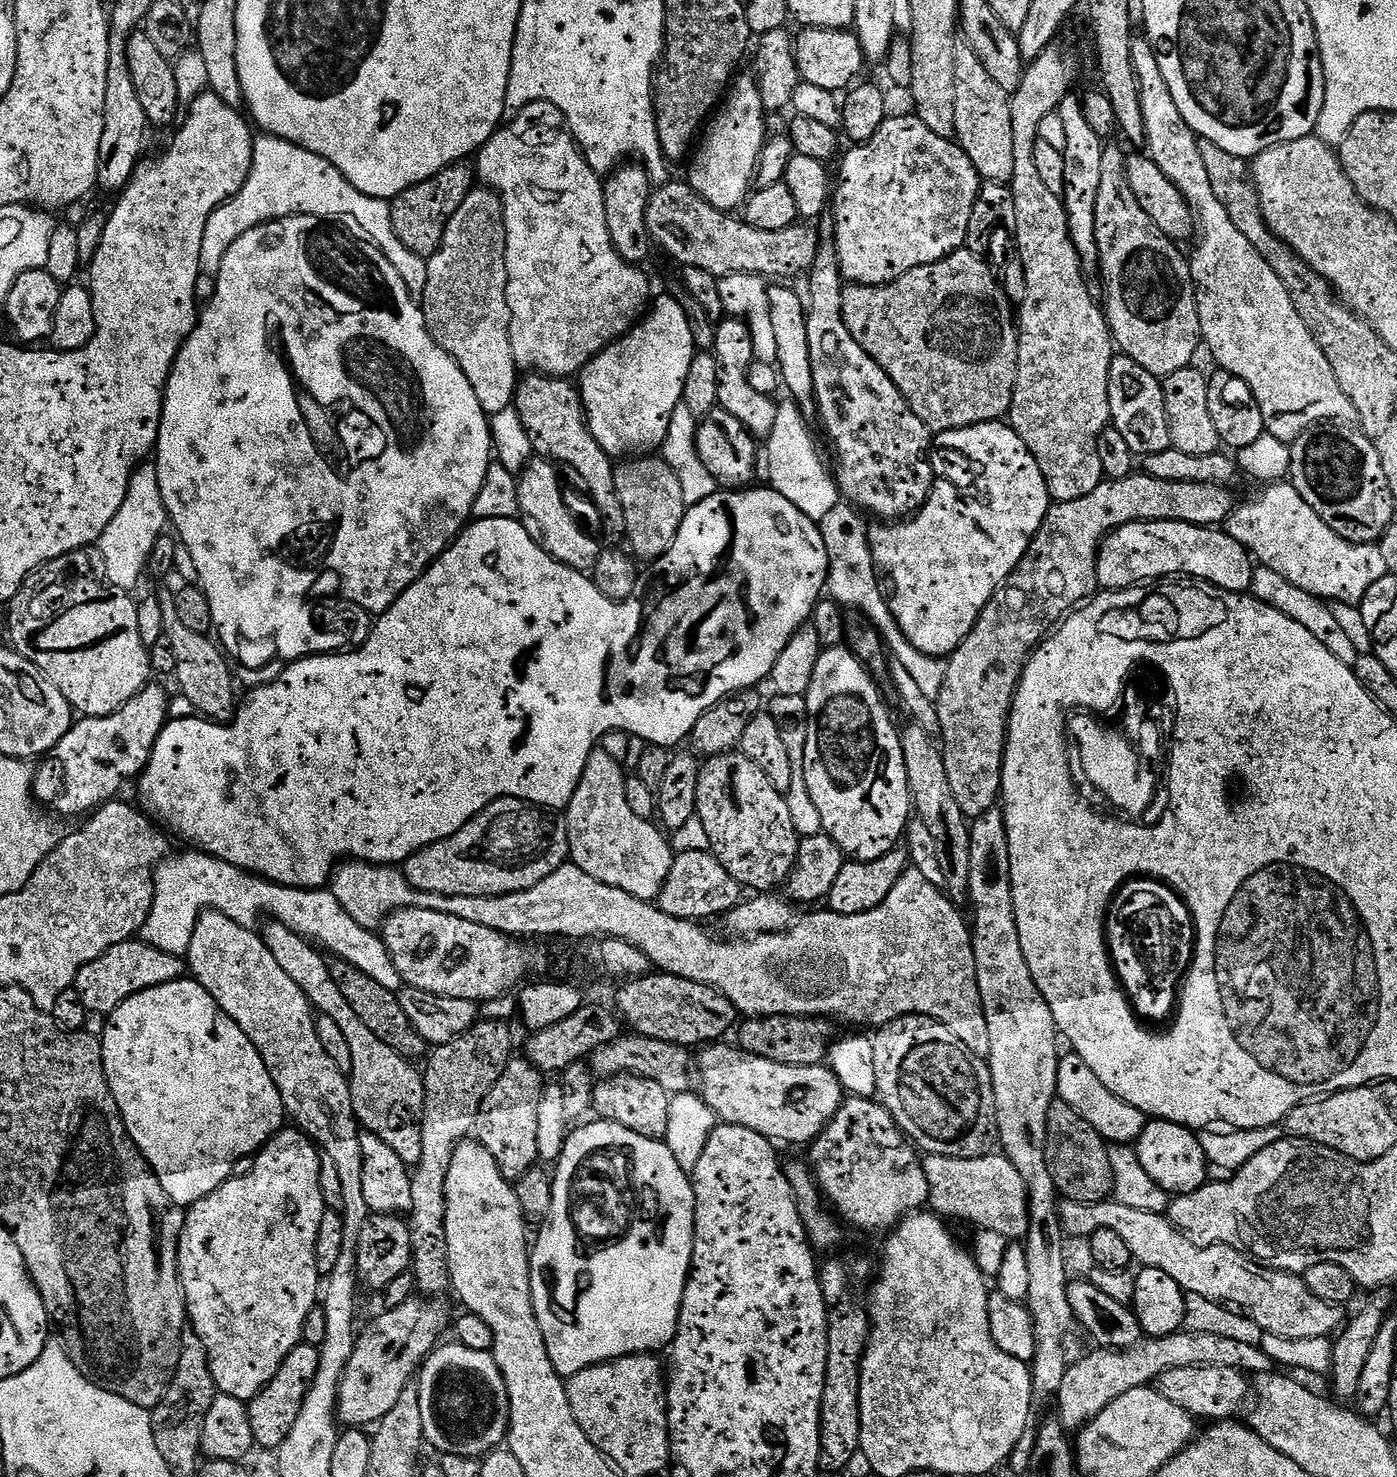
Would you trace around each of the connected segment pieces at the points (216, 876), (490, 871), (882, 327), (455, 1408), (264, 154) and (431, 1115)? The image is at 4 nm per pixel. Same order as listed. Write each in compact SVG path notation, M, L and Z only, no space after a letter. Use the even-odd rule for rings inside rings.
M188 851L192 852L184 852L181 856L169 855L154 869L154 902L144 923L144 943L166 954L183 957L190 946L190 938L194 938L198 918L209 908L251 929L257 927L256 919L263 912L269 912L275 923L285 924L325 953L332 952L328 954L335 959L350 962L350 966L370 974L370 978L386 986L386 990L401 991L400 974L383 939L375 931L358 926L358 922L342 910L342 902L334 898L332 891L324 888L287 888L245 872L243 868L235 868L230 862L210 856L207 852Z
M507 796L505 800L496 800L490 806L483 808L473 820L466 822L466 826L462 826L462 830L458 830L450 838L439 840L415 852L402 865L406 882L410 882L412 888L422 890L426 894L442 894L443 896L505 896L506 894L514 894L522 890L530 890L530 886L538 886L538 882L542 882L542 878L550 878L550 874L554 874L554 870L558 870L563 864L569 863L568 842L562 842L562 846L556 848L554 854L548 854L536 866L530 866L530 868L526 868L522 872L506 872L506 870L498 870L498 868L490 868L490 866L466 860L466 850L474 844L474 838L478 836L476 830L474 830L474 823L480 824L478 828L482 828L490 818L502 818L502 816L494 816L494 814L498 814L502 810L510 812L508 808L512 808L512 798ZM528 870L534 870L534 878L528 878Z
M962 247L938 262L917 266L889 284L845 287L842 314L850 334L854 334L854 342L886 370L929 433L1000 422L1011 413L1018 374L1018 320L1012 301L985 257L975 256L967 247Z
M459 1342L439 1345L426 1361L427 1367L436 1372L454 1370L474 1372L478 1380L471 1382L471 1388L479 1392L465 1400L445 1400L441 1395L440 1384L436 1380L419 1381L419 1402L422 1409L422 1422L425 1441L443 1455L470 1456L482 1458L501 1447L506 1440L509 1420L509 1398L506 1394L505 1380L498 1370L491 1351L470 1349Z
M267 134L257 135L255 141L250 174L242 190L238 190L238 194L226 203L219 204L206 222L200 259L203 271L219 272L230 246L234 246L246 230L254 230L269 220L280 220L283 216L344 216L355 222L360 231L380 247L382 254L390 258L394 270L402 274L402 282L406 282L412 295L423 297L428 285L428 261L414 254L414 250L406 250L406 246L402 246L402 238L393 233L392 205L389 201L362 194L333 164L326 162L326 158L306 152L302 146Z
M481 1019L477 1022L474 1027L470 1030L466 1030L466 1034L462 1034L458 1038L454 1038L454 1042L446 1042L445 1044L435 1045L427 1053L426 1061L428 1065L422 1068L422 1075L424 1078L424 1118L422 1121L422 1158L420 1163L415 1165L415 1168L411 1171L412 1181L410 1182L410 1198L412 1199L412 1210L410 1215L407 1217L408 1228L412 1231L410 1234L410 1242L412 1243L412 1262L414 1265L414 1275L416 1277L417 1289L425 1297L428 1298L440 1298L443 1297L443 1292L449 1291L452 1275L448 1269L448 1263L450 1262L450 1250L446 1250L446 1178L448 1177L448 1170L450 1168L450 1162L452 1161L452 1155L458 1145L463 1140L469 1139L473 1135L476 1119L478 1118L478 1110L482 1106L482 1102L486 1098L486 1094L490 1094L490 1090L494 1090L494 1082L498 1082L498 1078L502 1078L502 1070L506 1070L506 1066L514 1058L514 1049L510 1042L510 1030L508 1029L507 1023L502 1020L492 1021Z

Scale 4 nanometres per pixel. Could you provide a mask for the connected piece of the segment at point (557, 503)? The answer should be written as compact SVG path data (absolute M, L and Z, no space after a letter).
M532 458L528 461L527 467L518 476L518 519L530 534L530 538L534 538L534 542L542 546L542 550L546 550L558 562L588 574L598 562L602 544L599 539L596 541L590 533L584 532L583 526L572 517L572 512L564 501L564 492L560 489L560 476L556 471L557 465L551 459Z

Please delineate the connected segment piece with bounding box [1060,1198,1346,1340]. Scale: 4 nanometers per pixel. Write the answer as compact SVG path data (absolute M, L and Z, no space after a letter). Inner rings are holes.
M1112 1198L1097 1204L1064 1200L1060 1204L1060 1224L1069 1237L1090 1237L1098 1230L1114 1230L1114 1234L1119 1234L1126 1241L1126 1246L1130 1246L1133 1261L1141 1269L1162 1270L1163 1273L1170 1274L1170 1277L1174 1278L1185 1293L1202 1294L1202 1298L1210 1298L1214 1302L1243 1312L1245 1316L1258 1322L1258 1326L1267 1335L1291 1340L1328 1338L1345 1323L1345 1309L1330 1302L1322 1302L1322 1298L1314 1298L1314 1294L1310 1294L1306 1282L1299 1275L1281 1272L1279 1268L1269 1268L1249 1256L1247 1252L1239 1248L1232 1248L1228 1244L1215 1244L1205 1248L1194 1246L1194 1242L1190 1242L1190 1238L1183 1236L1167 1215L1160 1212L1134 1210L1134 1206L1122 1206Z

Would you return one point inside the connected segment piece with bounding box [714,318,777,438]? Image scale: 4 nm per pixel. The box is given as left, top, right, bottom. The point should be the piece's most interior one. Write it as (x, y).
(733, 352)

